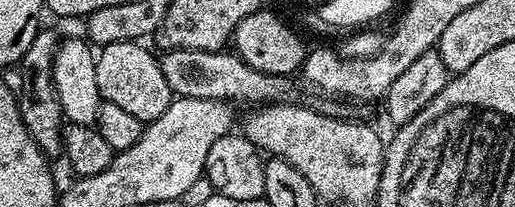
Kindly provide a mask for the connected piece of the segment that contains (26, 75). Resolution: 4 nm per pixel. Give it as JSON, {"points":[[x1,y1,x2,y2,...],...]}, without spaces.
{"points":[[48,27,41,28,36,34,34,43,26,47,26,55,18,62,20,69,20,89,18,88,18,104,20,118,26,131,38,143,38,147,49,159,58,158,64,151,64,131,66,118,62,107,58,103,56,88,52,82,52,60,56,54,58,36]]}

